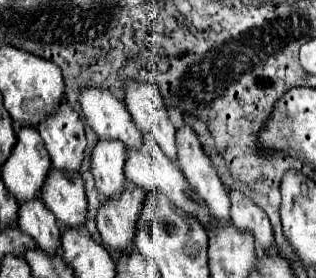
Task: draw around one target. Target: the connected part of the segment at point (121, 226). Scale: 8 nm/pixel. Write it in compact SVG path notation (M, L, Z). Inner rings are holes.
M127 184L127 190L121 198L105 202L97 212L97 228L101 232L103 244L109 250L119 254L131 254L135 250L135 226L139 210L147 200L145 190L139 186Z

